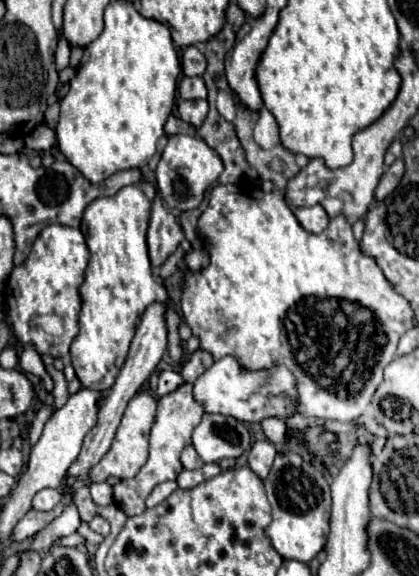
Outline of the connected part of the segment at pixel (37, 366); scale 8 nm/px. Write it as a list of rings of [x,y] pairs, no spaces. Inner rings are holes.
[[[33,346],[29,347],[29,349],[25,349],[25,357],[19,359],[19,365],[25,373],[31,373],[40,377],[45,389],[51,392],[54,387],[53,380],[48,375],[41,357],[34,350]]]

